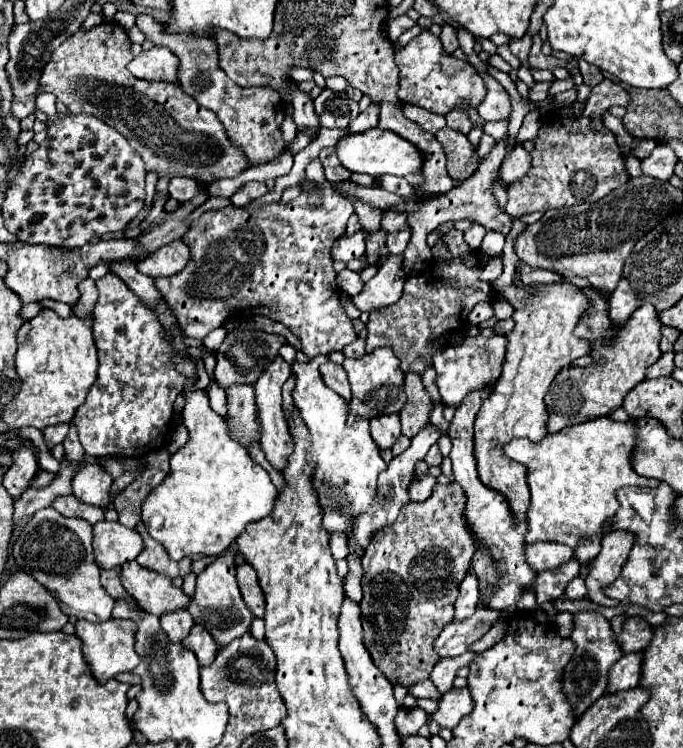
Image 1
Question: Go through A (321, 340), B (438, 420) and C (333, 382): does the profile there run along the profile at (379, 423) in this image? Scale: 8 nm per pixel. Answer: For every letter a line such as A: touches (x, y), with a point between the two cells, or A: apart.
A: apart
B: apart
C: apart

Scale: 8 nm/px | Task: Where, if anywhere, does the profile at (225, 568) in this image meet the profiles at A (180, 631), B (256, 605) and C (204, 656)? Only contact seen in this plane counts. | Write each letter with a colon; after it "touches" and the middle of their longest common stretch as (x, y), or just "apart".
A: touches (190, 616)
B: touches (241, 594)
C: touches (208, 633)

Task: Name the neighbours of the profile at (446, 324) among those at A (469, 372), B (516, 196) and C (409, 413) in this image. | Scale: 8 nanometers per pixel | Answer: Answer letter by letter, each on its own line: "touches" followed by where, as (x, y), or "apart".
A: touches (434, 355)
B: apart
C: touches (413, 373)

